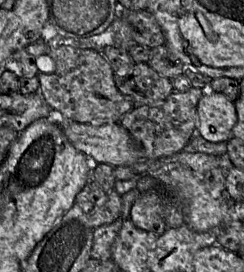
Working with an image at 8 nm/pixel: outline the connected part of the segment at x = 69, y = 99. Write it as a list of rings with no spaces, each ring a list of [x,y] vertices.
[[[59,46],[50,47],[49,57],[55,62],[55,71],[37,75],[39,91],[62,120],[95,125],[116,124],[134,109],[133,100],[118,90],[114,71],[102,52]]]

